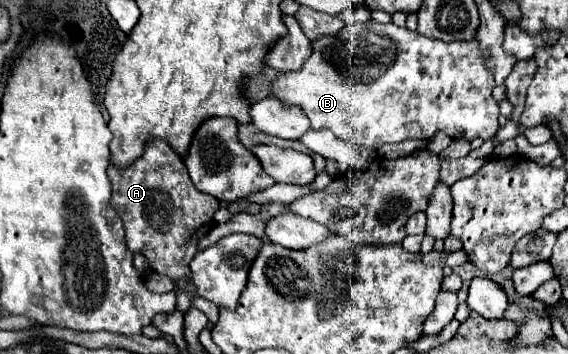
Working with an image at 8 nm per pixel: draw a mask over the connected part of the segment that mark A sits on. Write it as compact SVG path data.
M152 140L144 156L140 156L126 170L110 166L108 178L112 182L112 208L124 220L128 250L134 254L142 254L154 272L164 274L172 280L188 280L190 278L188 264L198 252L198 240L204 238L214 228L214 212L220 208L220 202L194 188L186 172L184 160L164 140Z

